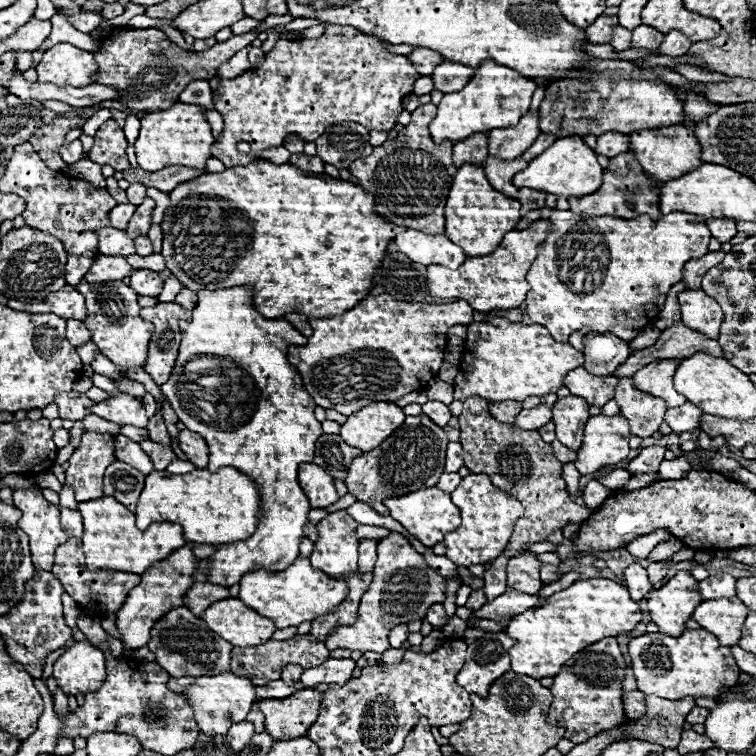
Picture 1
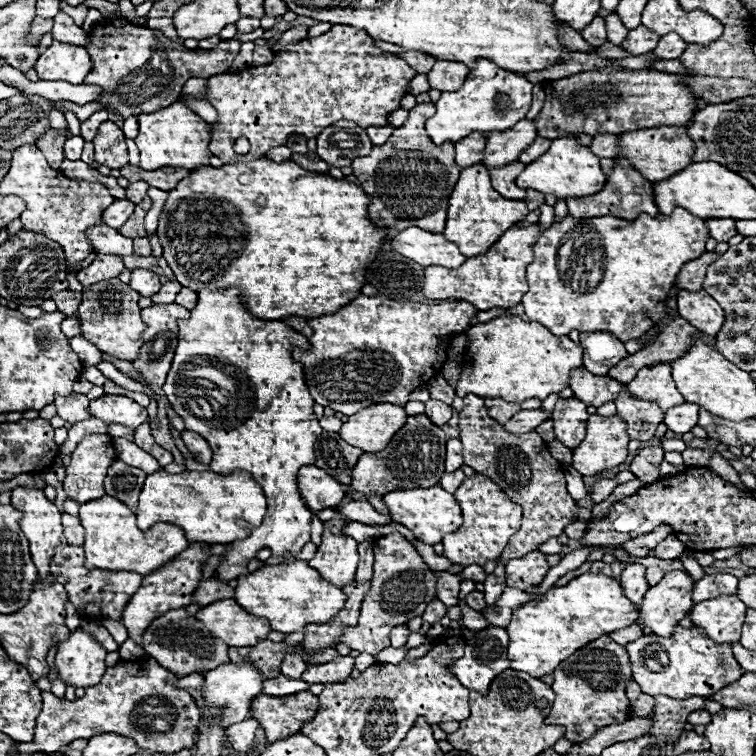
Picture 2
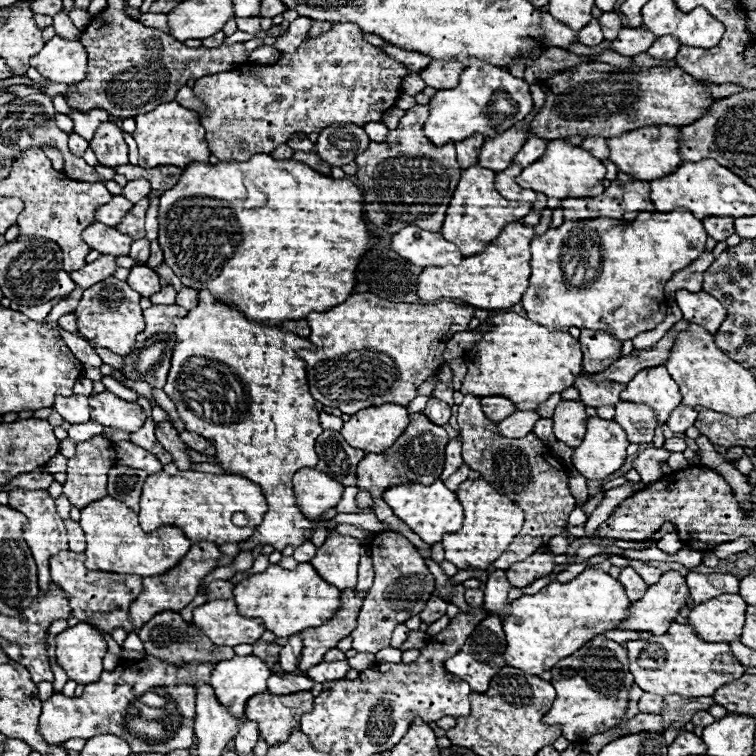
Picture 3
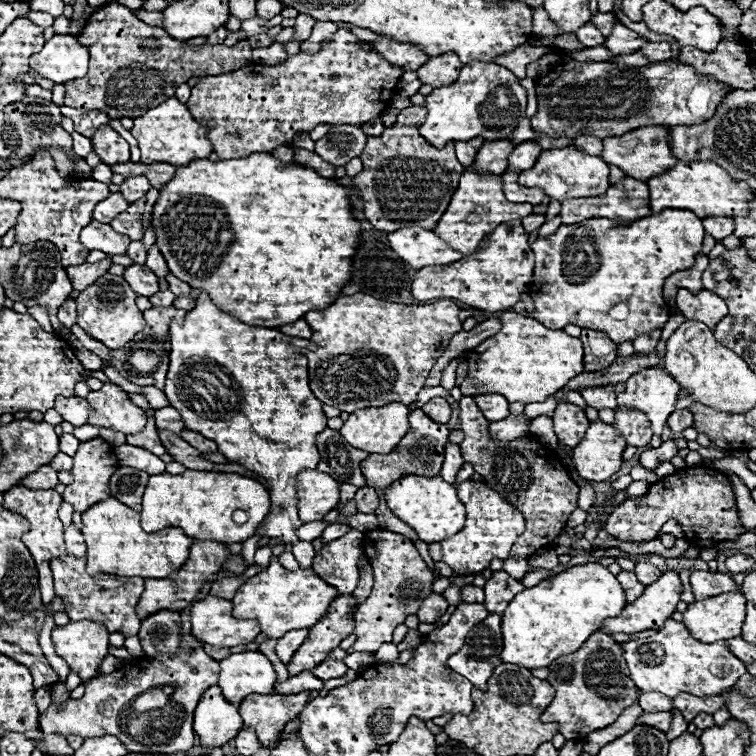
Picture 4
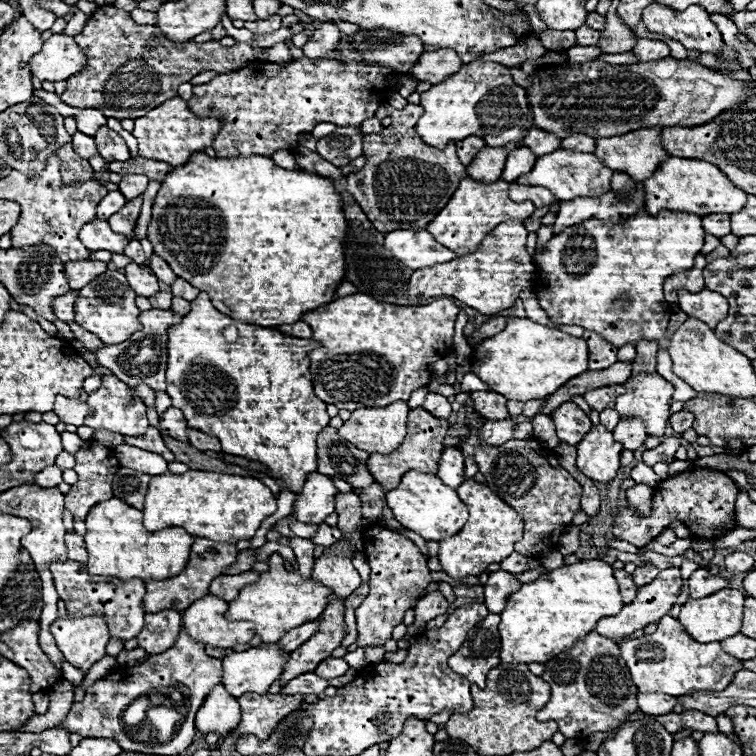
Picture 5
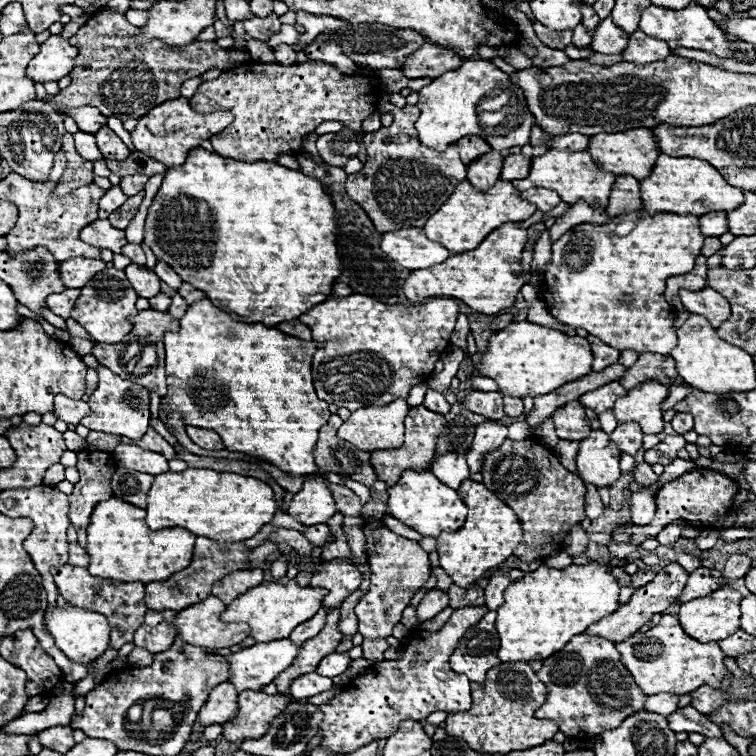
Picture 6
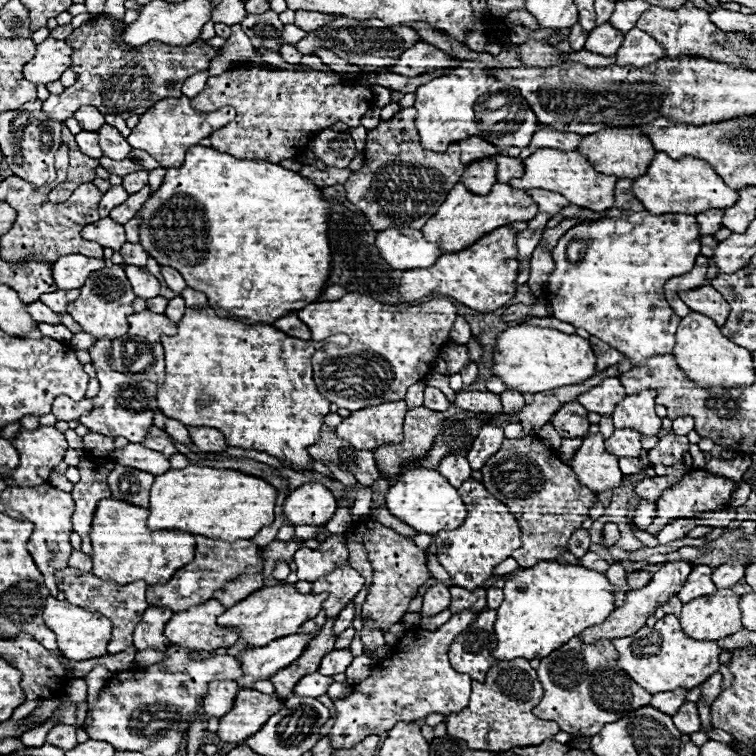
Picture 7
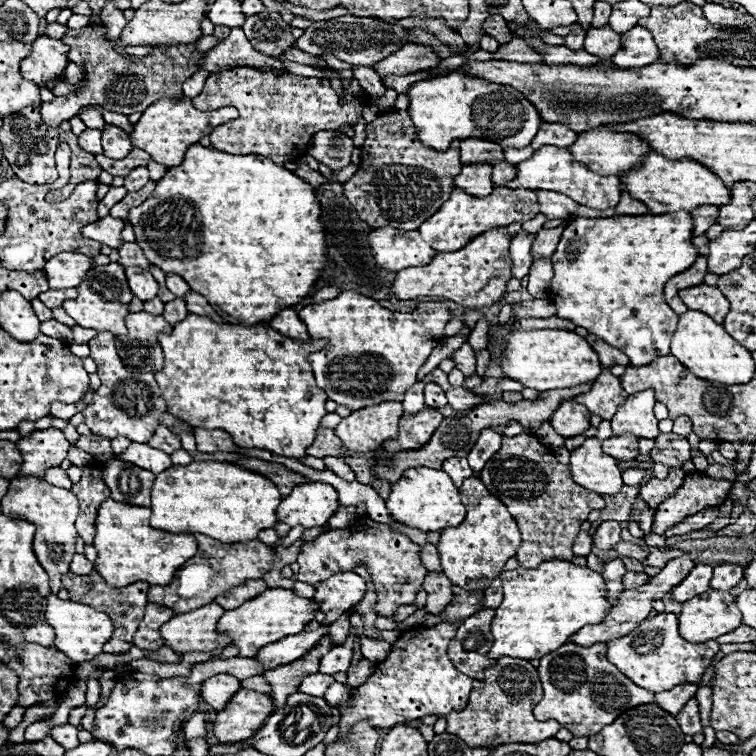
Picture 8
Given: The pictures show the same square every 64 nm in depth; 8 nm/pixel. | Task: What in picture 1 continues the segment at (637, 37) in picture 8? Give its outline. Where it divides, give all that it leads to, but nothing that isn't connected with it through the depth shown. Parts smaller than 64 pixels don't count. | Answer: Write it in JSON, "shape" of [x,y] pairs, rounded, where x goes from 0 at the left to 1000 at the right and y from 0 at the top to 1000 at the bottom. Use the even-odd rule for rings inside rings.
{"shape":[[[884,42],[878,48],[878,58],[873,58],[870,69],[878,74],[905,74],[915,56],[902,42]]]}

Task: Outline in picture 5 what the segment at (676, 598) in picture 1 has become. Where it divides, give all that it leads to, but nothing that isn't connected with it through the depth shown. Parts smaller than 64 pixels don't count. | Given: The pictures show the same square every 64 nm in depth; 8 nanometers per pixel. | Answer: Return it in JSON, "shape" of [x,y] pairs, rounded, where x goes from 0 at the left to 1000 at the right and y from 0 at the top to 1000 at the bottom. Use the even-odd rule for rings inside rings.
{"shape":[[[878,751],[878,754],[873,757],[873,762],[868,762],[868,767],[862,767],[862,772],[854,772],[854,775],[849,775],[849,778],[844,780],[839,796],[825,799],[823,807],[820,807],[815,815],[804,815],[804,817],[791,820],[791,825],[788,825],[786,833],[788,833],[794,841],[802,841],[802,844],[807,844],[807,847],[820,849],[823,844],[833,841],[836,836],[852,831],[852,828],[857,828],[857,825],[862,825],[862,823],[870,823],[876,815],[881,815],[881,812],[886,810],[889,799],[894,796],[894,791],[897,791],[899,783],[902,783],[899,751]]]}

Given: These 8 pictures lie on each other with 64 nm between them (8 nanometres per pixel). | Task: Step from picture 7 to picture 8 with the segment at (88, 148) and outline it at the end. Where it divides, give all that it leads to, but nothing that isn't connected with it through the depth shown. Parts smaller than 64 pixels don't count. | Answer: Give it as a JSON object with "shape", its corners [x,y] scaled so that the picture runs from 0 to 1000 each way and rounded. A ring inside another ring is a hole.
{"shape":[[[114,169],[106,180],[106,193],[119,201],[119,204],[135,204],[135,190],[132,190],[132,172],[130,169]]]}

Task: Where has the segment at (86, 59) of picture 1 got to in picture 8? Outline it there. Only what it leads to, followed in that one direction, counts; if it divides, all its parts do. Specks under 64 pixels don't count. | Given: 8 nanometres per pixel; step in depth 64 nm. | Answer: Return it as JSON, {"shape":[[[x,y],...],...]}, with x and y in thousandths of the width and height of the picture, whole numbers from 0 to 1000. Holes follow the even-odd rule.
{"shape":[[[50,48],[42,56],[40,71],[26,82],[26,95],[34,106],[48,111],[61,111],[82,98],[90,85],[90,61],[82,53],[66,48]]]}

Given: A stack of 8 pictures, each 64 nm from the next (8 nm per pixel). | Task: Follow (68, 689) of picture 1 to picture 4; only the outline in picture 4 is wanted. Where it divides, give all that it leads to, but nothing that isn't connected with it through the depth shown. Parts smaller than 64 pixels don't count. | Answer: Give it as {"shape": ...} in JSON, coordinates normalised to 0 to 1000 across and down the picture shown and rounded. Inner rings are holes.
{"shape":[[[124,820],[90,823],[69,833],[74,862],[90,876],[93,886],[103,889],[108,902],[130,892],[135,870],[143,865],[143,833]]]}

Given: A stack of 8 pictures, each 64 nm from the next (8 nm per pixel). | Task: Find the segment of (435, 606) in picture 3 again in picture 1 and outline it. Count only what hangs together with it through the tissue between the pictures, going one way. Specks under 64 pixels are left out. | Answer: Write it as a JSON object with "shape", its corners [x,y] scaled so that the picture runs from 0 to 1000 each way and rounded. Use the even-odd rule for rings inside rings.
{"shape":[[[571,799],[571,804],[566,804],[566,810],[563,810],[563,820],[566,820],[574,831],[587,828],[587,825],[590,825],[587,802],[585,802],[585,799]]]}

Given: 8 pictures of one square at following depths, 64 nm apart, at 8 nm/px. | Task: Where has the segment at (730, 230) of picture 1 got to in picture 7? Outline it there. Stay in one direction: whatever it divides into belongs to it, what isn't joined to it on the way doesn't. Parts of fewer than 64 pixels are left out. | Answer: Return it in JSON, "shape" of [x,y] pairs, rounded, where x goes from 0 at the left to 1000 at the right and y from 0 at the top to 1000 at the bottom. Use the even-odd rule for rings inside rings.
{"shape":[[[950,275],[931,278],[931,280],[921,283],[921,291],[923,291],[923,304],[929,312],[944,310],[955,299],[955,278],[950,278]]]}

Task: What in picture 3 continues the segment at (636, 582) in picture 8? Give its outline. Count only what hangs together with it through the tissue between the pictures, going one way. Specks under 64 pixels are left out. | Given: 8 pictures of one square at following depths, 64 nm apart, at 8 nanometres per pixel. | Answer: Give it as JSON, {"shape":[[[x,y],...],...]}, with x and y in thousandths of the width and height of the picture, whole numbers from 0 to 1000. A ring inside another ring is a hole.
{"shape":[[[836,741],[833,749],[841,751],[841,757],[849,762],[849,767],[852,767],[857,775],[860,775],[860,772],[868,772],[868,770],[873,767],[873,762],[876,762],[876,754],[865,751],[865,749],[857,749],[857,746],[849,743],[849,741]]]}

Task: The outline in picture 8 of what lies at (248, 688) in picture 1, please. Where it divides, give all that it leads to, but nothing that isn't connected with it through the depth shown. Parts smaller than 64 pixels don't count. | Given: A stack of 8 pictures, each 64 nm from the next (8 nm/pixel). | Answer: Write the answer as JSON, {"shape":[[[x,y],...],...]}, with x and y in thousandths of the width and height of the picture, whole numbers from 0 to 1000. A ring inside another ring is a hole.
{"shape":[[[423,828],[415,836],[397,836],[392,841],[378,841],[376,847],[368,847],[365,852],[349,854],[339,865],[339,873],[344,873],[352,886],[368,884],[373,878],[384,878],[399,870],[402,865],[407,865],[431,839],[434,839],[434,828]]]}

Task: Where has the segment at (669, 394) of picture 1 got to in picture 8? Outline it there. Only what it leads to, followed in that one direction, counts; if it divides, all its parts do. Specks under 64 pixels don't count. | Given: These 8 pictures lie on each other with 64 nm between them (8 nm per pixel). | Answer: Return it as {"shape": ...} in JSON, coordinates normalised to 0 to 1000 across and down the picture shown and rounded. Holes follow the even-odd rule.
{"shape":[[[852,516],[831,524],[825,537],[820,537],[810,553],[810,571],[815,577],[825,571],[836,571],[844,579],[868,579],[873,569],[870,569],[870,556],[865,553],[862,545],[865,534],[868,526],[862,516]]]}

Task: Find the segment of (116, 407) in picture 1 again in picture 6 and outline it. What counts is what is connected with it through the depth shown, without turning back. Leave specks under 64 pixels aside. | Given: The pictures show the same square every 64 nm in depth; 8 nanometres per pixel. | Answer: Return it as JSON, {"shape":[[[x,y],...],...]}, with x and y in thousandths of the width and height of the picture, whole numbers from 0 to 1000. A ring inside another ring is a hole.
{"shape":[[[130,481],[130,513],[124,516],[122,526],[116,529],[122,548],[114,550],[111,556],[106,556],[106,561],[111,561],[119,569],[127,571],[140,571],[140,574],[156,574],[156,577],[167,577],[175,582],[185,582],[185,577],[190,577],[190,571],[198,563],[198,519],[196,513],[177,508],[172,503],[161,503],[156,495],[146,492],[140,484]]]}

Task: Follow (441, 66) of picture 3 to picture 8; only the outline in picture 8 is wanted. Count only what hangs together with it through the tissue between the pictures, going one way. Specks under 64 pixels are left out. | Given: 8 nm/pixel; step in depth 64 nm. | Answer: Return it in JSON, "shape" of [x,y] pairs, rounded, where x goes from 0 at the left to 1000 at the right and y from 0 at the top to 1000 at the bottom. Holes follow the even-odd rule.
{"shape":[[[534,58],[529,66],[524,66],[519,74],[511,74],[497,85],[497,98],[500,101],[513,101],[513,98],[548,98],[561,90],[571,90],[582,85],[582,77],[574,74],[571,63],[556,61],[556,58]]]}

